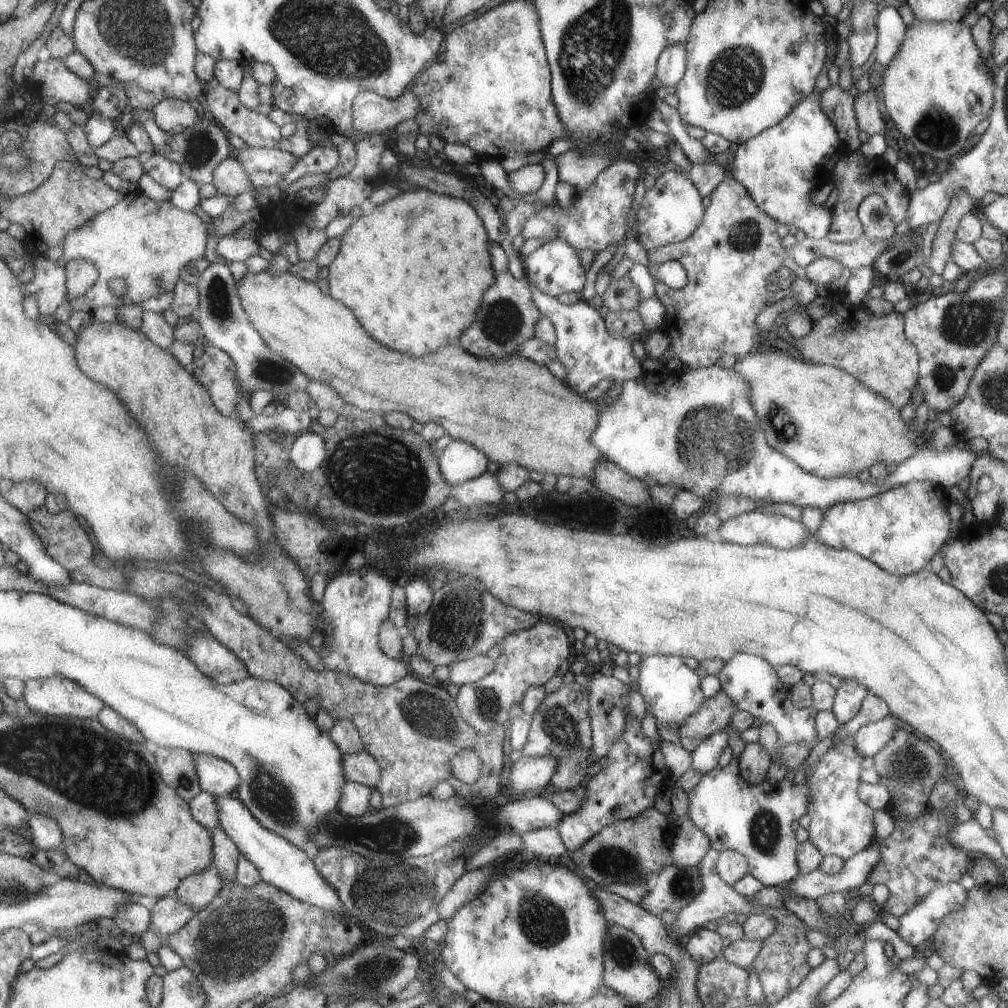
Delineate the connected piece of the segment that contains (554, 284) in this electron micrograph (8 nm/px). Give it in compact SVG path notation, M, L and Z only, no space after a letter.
M565 240L545 242L523 259L526 281L549 296L579 292L585 282L585 270L579 264L577 249Z

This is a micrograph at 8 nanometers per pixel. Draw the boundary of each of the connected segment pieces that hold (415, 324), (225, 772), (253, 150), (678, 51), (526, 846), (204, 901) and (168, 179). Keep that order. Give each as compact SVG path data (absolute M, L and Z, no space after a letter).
M417 187L414 190L403 192L399 196L387 200L387 202L383 202L383 204L379 204L369 213L363 213L361 217L355 219L353 224L345 230L343 238L341 238L339 256L329 264L326 273L330 289L329 295L334 300L345 304L345 306L353 308L353 312L357 312L357 318L361 320L361 324L365 324L365 330L375 340L379 340L381 344L385 344L388 348L411 354L411 357L422 356L423 354L427 354L427 352L435 352L441 346L447 346L447 344L455 345L455 342L463 336L463 332L469 326L473 326L473 322L477 318L483 294L489 290L489 286L493 284L493 278L495 278L489 260L489 242L487 228L485 228L481 216L477 216L477 210L471 206L469 200Z
M195 753L195 764L204 791L215 796L229 796L239 788L239 772L227 760Z
M245 143L244 148L234 151L241 166L243 166L247 176L253 172L278 173L286 178L289 170L295 168L299 162L290 152L279 150L278 148L269 149L264 147L255 147Z
M681 42L667 44L657 56L653 78L659 80L662 87L677 85L685 72L685 64L684 44Z
M551 826L529 830L519 835L522 843L523 855L538 859L559 858L566 854L557 831Z
M214 867L207 868L205 872L197 872L197 874L185 878L173 896L179 898L183 902L183 906L187 904L189 908L197 910L197 914L199 914L205 906L209 906L216 899L222 887L223 880L217 874L217 870Z
M141 154L140 162L153 181L169 190L176 191L186 180L183 168L161 154Z

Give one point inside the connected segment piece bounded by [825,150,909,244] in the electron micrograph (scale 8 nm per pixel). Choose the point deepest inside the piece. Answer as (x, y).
(855, 177)

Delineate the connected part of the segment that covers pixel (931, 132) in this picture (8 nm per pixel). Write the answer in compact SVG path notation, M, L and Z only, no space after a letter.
M913 20L905 28L903 44L883 72L881 100L895 129L921 154L937 162L952 161L963 153L963 144L971 130L984 120L991 109L994 69L982 64L971 34L961 22L923 22Z

